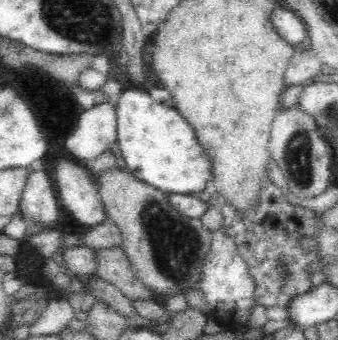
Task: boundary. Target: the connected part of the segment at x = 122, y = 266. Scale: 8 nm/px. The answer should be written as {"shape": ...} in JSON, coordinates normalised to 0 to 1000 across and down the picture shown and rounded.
{"shape":[[[358,726],[281,735],[281,800],[275,800],[269,812],[287,812],[293,821],[340,838],[343,847],[382,882],[459,882],[456,862],[444,847],[426,847],[426,841],[408,829],[405,815],[388,803],[382,774],[376,774],[376,750],[364,744]]]}

